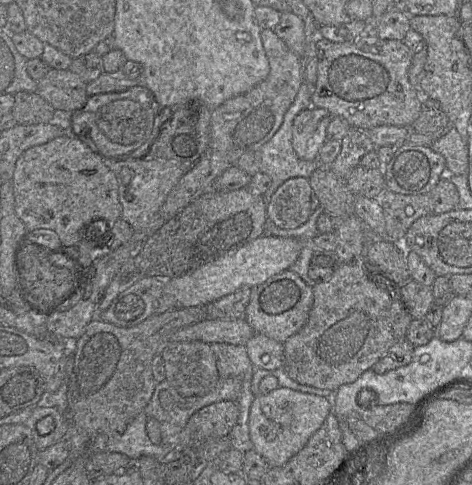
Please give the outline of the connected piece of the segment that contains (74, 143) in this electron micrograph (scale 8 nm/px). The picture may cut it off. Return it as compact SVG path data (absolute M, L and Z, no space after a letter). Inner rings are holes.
M66 133L60 137L57 137L45 144L34 146L25 150L20 157L18 158L15 169L13 172L13 192L14 192L14 209L15 213L18 218L24 223L27 232L37 230L37 229L48 229L54 231L59 239L61 244L57 243L59 249L65 250L70 246L76 246L83 236L85 239L88 236L88 239L93 239L94 236L98 238L102 238L97 231L101 230L104 234L105 231L109 228L108 225L112 225L116 220L121 217L122 207L119 202L119 195L118 195L118 182L114 173L106 166L105 158L101 156L98 152L93 152L86 143L81 140L79 137L73 135L72 133Z

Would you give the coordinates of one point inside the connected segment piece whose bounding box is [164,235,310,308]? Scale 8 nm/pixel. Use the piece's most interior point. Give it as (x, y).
(253, 263)

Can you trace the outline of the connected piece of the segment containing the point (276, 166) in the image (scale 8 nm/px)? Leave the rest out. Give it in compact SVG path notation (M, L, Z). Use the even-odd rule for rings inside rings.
M302 82L300 88L297 92L297 95L288 108L287 112L283 117L283 122L277 132L273 135L273 137L267 141L260 148L261 162L259 171L267 174L271 178L271 186L270 188L263 194L263 199L265 202L265 208L273 195L273 193L277 190L277 188L287 179L294 177L304 177L309 178L311 174L319 168L321 163L318 158L316 160L302 160L300 159L294 149L292 147L292 125L294 118L304 109L307 109L311 106L311 85L306 82Z

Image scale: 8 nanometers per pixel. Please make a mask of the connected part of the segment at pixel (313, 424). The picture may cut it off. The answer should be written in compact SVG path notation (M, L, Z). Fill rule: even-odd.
M278 387L266 395L257 395L249 414L249 431L254 450L270 467L282 466L306 445L329 413L331 413L331 403L322 396L285 387Z

